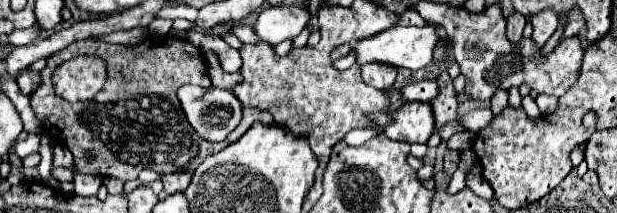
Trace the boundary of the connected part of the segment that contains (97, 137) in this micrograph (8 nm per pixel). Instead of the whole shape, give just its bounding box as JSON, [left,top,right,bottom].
[30,36,274,182]

